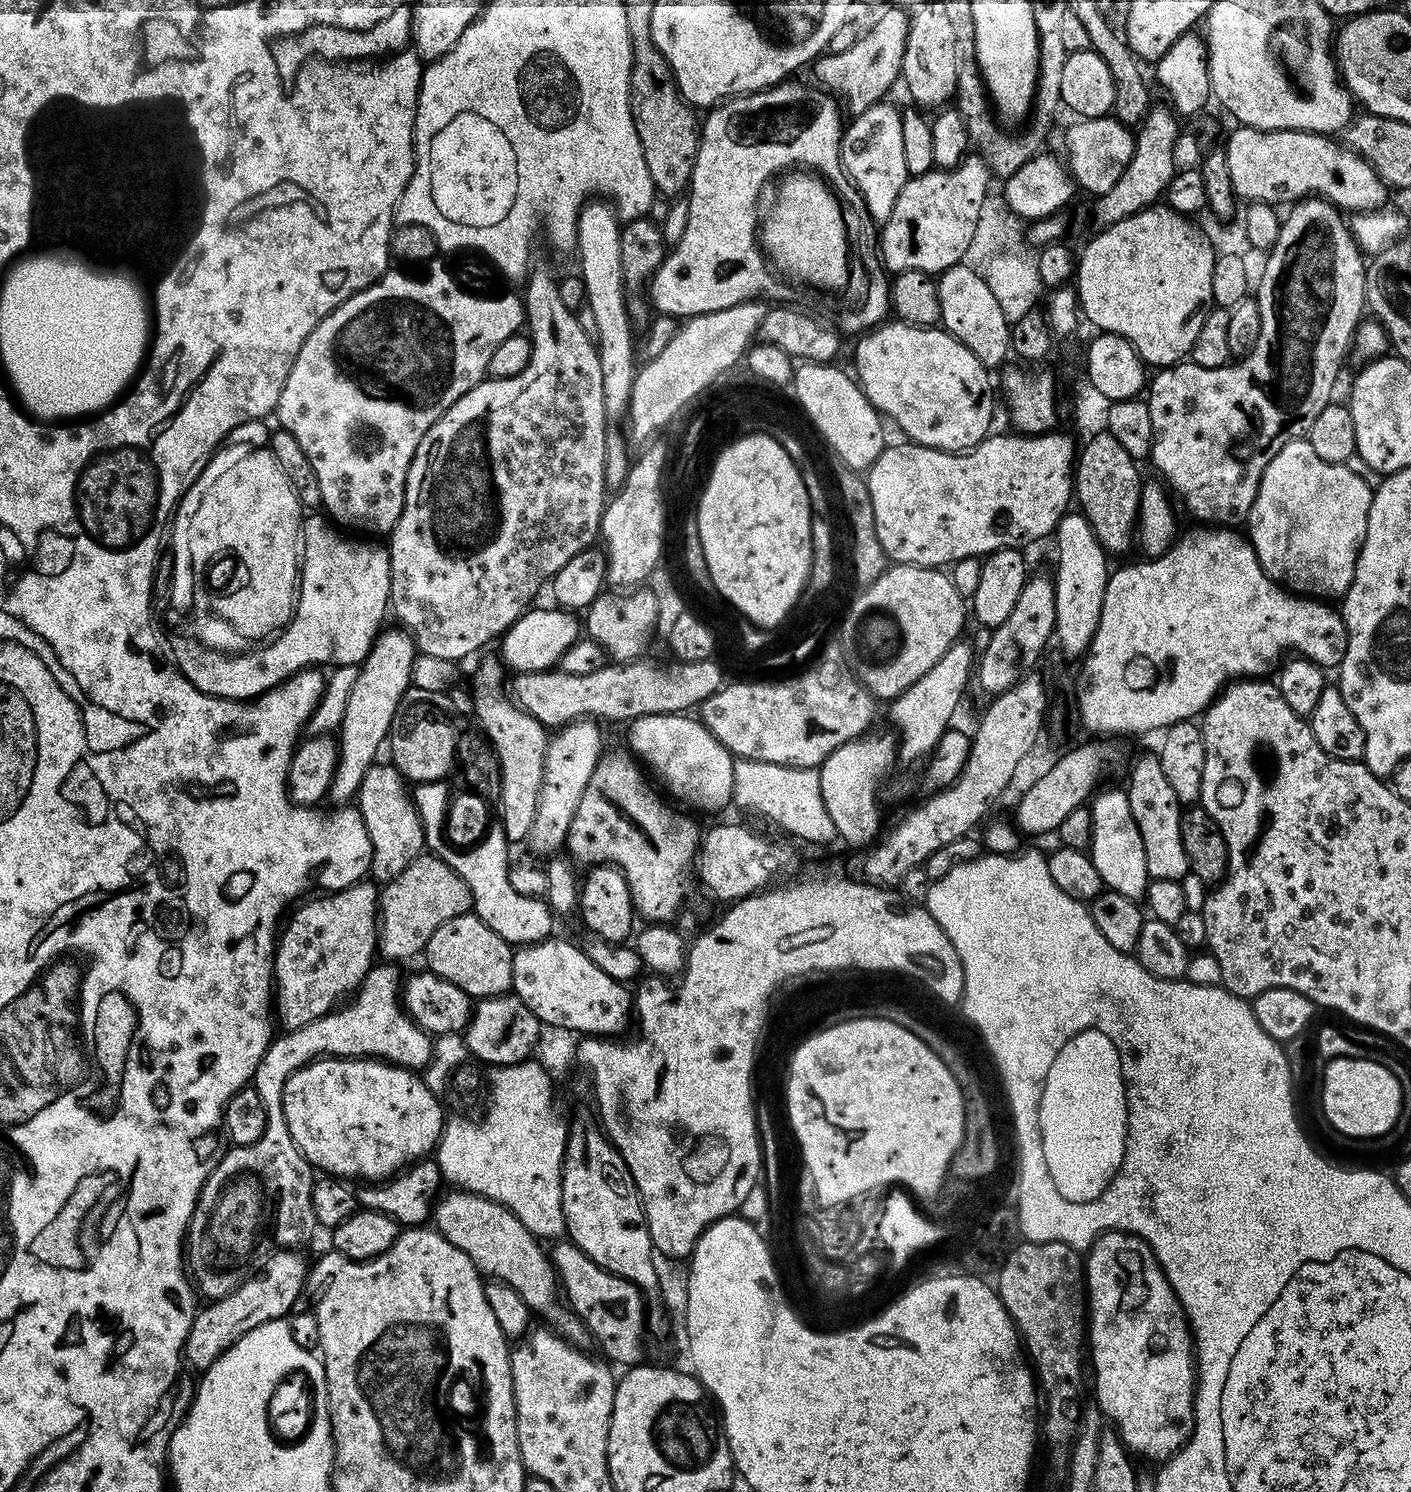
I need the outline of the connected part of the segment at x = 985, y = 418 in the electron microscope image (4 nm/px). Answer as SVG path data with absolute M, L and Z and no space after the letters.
M885 322L865 331L856 344L855 379L876 411L893 420L907 439L921 448L937 448L943 452L962 452L976 447L989 435L994 405L989 369L962 342L958 342L943 327L919 328L913 324Z

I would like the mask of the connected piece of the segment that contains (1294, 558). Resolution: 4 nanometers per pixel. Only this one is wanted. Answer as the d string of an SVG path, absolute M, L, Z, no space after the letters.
M1307 438L1291 440L1270 458L1270 466L1262 474L1254 506L1250 506L1246 535L1258 554L1262 570L1277 584L1309 598L1343 597L1354 578L1356 563L1366 538L1366 522L1370 514L1373 485L1367 484L1348 464L1322 462L1314 454Z

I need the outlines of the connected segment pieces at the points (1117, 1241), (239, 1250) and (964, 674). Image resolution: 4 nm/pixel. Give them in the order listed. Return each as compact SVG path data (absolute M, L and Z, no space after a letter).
M1105 1230L1100 1233L1100 1237L1093 1242L1092 1247L1086 1252L1086 1308L1086 1340L1090 1345L1090 1368L1091 1371L1092 1368L1096 1371L1096 1404L1100 1407L1101 1414L1113 1424L1109 1425L1115 1429L1120 1441L1133 1457L1139 1458L1141 1456L1144 1460L1156 1460L1155 1462L1168 1460L1192 1437L1192 1428L1196 1424L1198 1373L1192 1329L1188 1327L1188 1318L1184 1315L1184 1307L1180 1305L1180 1299L1170 1286L1166 1274L1161 1270L1160 1263L1156 1261L1156 1256L1146 1241L1138 1236L1133 1236L1131 1232Z
M392 962L377 963L364 975L353 1004L346 1005L344 1009L341 1007L333 1010L305 1028L294 1028L280 1034L284 1036L277 1035L265 1050L254 1077L254 1087L260 1095L260 1101L264 1103L266 1114L262 1138L258 1138L258 1142L250 1146L229 1147L229 1152L220 1161L215 1161L188 1223L186 1268L201 1297L208 1296L204 1298L209 1301L221 1300L226 1294L236 1291L273 1252L295 1249L300 1246L296 1244L306 1243L311 1238L312 1231L317 1231L318 1225L312 1209L314 1169L298 1150L294 1138L290 1138L284 1117L284 1083L288 1081L290 1074L321 1058L375 1058L389 1064L399 1064L401 1068L423 1070L428 1067L434 1040L404 1011L402 975L396 968L399 967Z
M957 642L918 678L905 692L891 701L892 724L891 727L898 733L898 756L901 761L920 760L931 753L942 734L949 731L952 719L956 716L956 707L968 688L968 680L974 676L974 648L971 643Z

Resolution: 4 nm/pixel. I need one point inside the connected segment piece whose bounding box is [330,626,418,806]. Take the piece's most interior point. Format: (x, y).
(383, 679)

